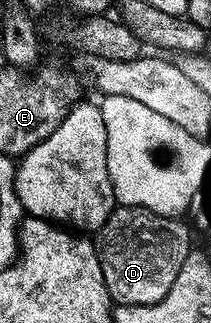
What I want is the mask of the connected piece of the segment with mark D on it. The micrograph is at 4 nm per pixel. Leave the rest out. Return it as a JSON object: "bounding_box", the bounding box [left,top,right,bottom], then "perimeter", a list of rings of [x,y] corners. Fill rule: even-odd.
{"bounding_box":[94,205,190,306],"perimeter":[[[117,205],[112,215],[106,220],[106,224],[100,226],[94,241],[104,283],[108,289],[108,297],[113,303],[122,306],[145,306],[162,300],[162,296],[170,292],[170,284],[174,284],[178,276],[178,268],[182,268],[182,264],[190,253],[188,230],[180,223],[180,220],[155,214],[140,206]]]}

